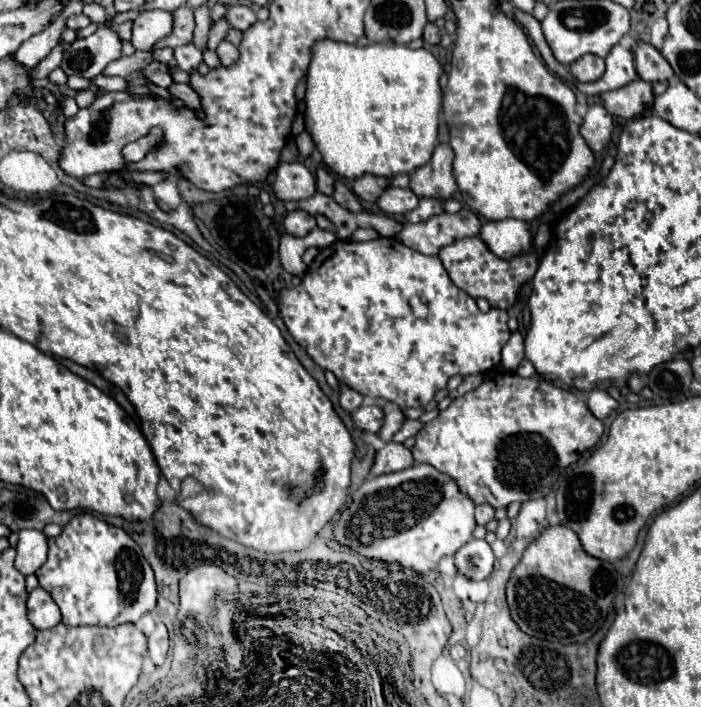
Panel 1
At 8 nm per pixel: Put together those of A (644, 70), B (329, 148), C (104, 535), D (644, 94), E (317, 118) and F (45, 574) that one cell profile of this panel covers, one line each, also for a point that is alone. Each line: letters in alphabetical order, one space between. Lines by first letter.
A
B E
C F
D

